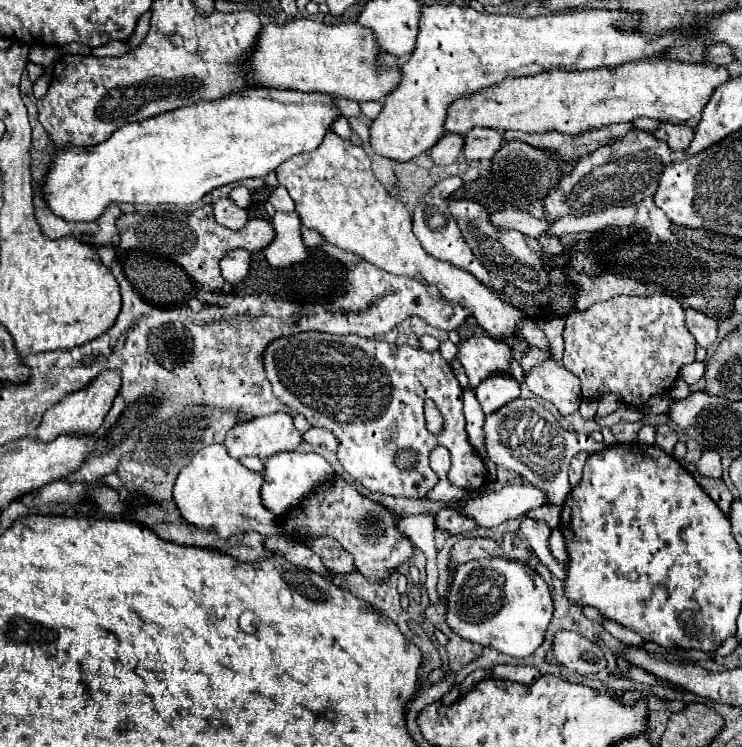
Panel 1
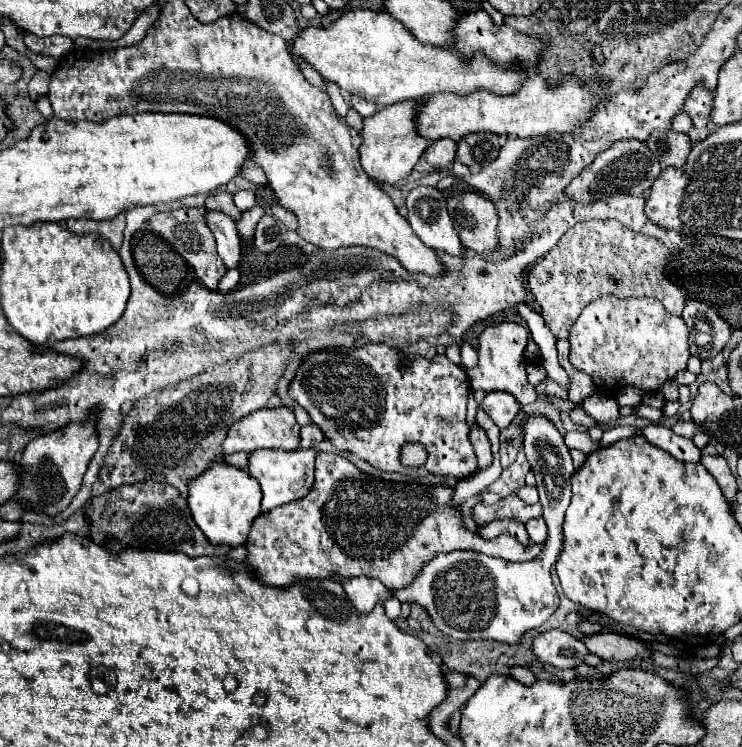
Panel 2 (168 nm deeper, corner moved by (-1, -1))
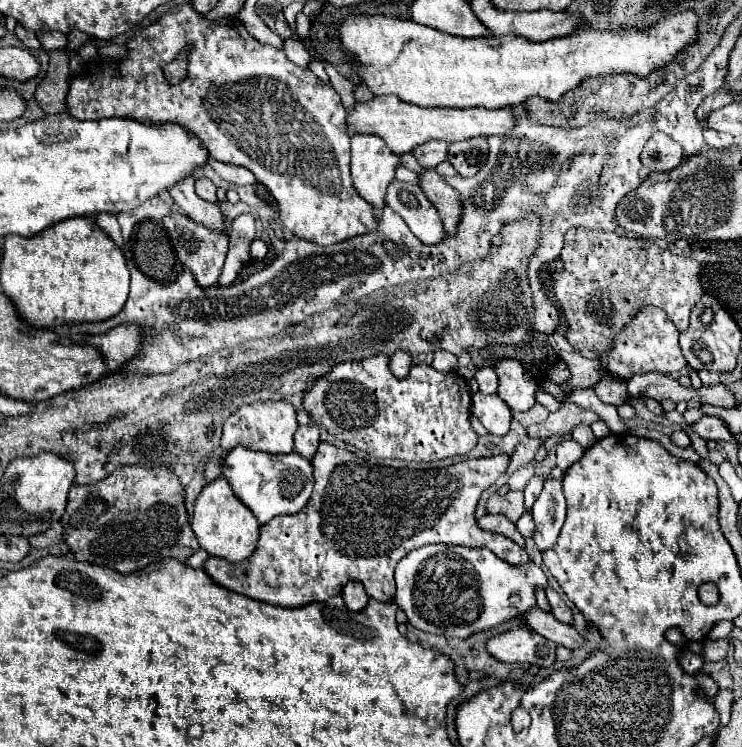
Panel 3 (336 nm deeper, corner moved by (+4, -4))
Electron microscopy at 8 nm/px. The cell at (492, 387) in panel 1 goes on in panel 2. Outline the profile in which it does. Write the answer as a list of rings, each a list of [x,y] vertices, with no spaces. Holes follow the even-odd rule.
[[[488,392],[482,402],[482,408],[498,424],[498,428],[504,430],[518,414],[520,404],[508,392]]]

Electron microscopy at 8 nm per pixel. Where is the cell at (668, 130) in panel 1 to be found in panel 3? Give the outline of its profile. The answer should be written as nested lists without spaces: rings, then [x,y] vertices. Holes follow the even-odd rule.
[[[655,133],[643,147],[641,163],[649,171],[671,171],[683,163],[681,145],[669,139],[669,135]]]

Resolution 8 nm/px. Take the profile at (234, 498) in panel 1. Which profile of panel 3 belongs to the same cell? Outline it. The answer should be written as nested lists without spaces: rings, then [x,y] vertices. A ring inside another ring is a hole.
[[[219,477],[213,483],[207,483],[203,487],[203,491],[197,495],[191,527],[195,531],[199,545],[209,555],[227,559],[231,563],[247,559],[255,549],[255,541],[259,535],[257,519],[249,511],[249,507],[245,507],[241,503],[241,499],[237,499],[237,495],[233,495],[233,489],[229,487],[229,483],[225,483],[225,477]]]

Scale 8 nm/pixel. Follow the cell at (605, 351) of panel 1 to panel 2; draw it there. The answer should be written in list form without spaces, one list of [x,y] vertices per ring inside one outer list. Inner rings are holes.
[[[602,296],[582,310],[570,334],[570,362],[590,374],[602,394],[630,384],[646,392],[658,390],[666,380],[686,370],[688,358],[688,328],[684,320],[670,314],[654,298],[620,300]]]

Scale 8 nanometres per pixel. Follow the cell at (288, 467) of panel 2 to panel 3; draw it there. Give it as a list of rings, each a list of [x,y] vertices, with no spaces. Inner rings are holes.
[[[235,447],[225,457],[223,475],[229,479],[235,495],[253,511],[259,523],[267,523],[277,515],[293,515],[305,507],[313,489],[313,467],[311,461],[299,453],[269,455],[255,453],[245,447]]]

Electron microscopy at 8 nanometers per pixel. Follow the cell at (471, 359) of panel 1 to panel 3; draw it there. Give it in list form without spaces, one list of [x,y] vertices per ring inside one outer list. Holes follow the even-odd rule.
[[[501,359],[495,363],[495,373],[499,377],[497,395],[509,405],[511,411],[527,411],[535,403],[535,379],[521,367],[519,361]]]

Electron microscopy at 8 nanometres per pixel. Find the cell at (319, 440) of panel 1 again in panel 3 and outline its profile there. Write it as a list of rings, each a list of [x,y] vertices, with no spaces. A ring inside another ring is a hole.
[[[305,425],[295,431],[295,451],[311,459],[319,445],[319,429],[315,425]]]

